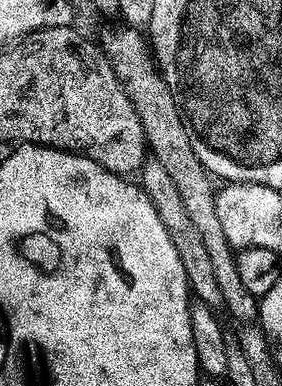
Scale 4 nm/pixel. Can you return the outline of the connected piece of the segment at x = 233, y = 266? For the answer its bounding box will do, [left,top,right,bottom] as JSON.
[99,25,259,325]

